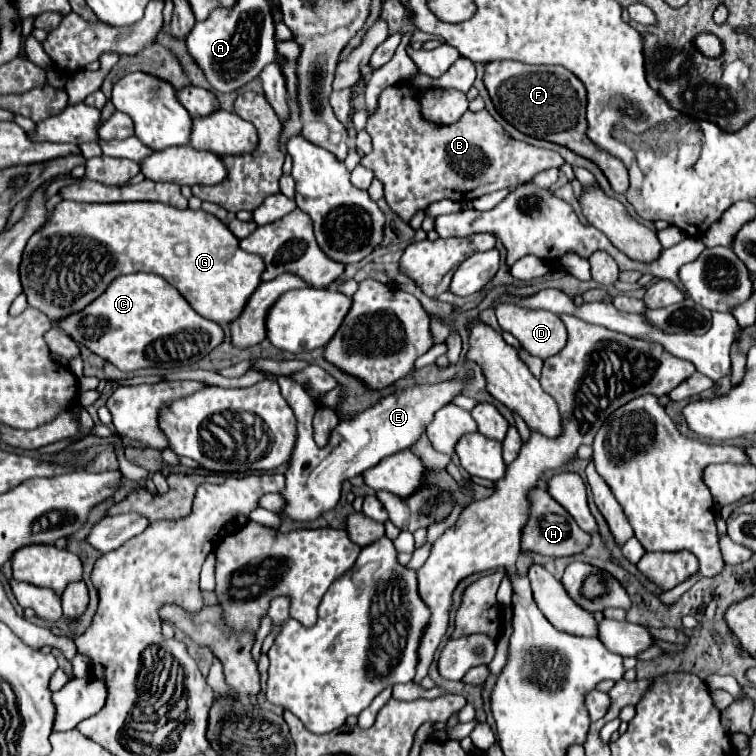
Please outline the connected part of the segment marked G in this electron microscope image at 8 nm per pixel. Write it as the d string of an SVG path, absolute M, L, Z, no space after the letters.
M61 201L55 205L49 221L43 229L31 235L21 257L21 283L27 303L51 321L69 313L81 311L93 299L97 299L107 285L127 273L155 273L173 285L187 303L203 317L215 323L229 323L241 315L245 301L261 283L265 265L261 257L239 249L239 239L229 233L227 225L205 211L177 209L165 203L77 203Z

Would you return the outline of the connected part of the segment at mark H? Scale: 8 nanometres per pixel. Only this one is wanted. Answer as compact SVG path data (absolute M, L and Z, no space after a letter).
M543 487L531 489L527 497L531 503L531 509L529 509L529 519L525 523L525 529L521 531L523 551L535 551L549 557L569 557L569 555L581 553L589 545L589 535L579 529L573 517L569 517L569 513L561 509L561 505L553 501L553 497L549 497L549 493Z

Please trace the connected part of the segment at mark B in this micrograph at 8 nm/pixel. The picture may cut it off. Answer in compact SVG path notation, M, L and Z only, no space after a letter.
M397 85L387 87L379 97L379 107L377 107L375 115L371 115L367 119L365 131L373 139L373 151L369 155L361 157L359 163L363 167L371 169L375 179L379 179L383 183L387 205L405 223L409 223L417 211L423 211L433 201L451 199L457 203L467 203L467 201L487 195L487 193L527 183L539 171L545 171L551 167L559 169L563 165L563 157L559 153L541 149L541 147L533 147L533 145L527 145L523 141L515 141L513 137L509 137L503 131L503 127L485 109L479 113L467 111L465 115L461 115L461 119L457 123L447 125L447 127L437 127L437 125L425 121L419 111L415 91L411 87L397 87Z

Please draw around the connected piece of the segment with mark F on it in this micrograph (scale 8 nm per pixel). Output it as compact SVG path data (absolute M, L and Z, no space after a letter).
M491 61L485 65L483 83L499 115L513 127L517 127L521 133L563 145L573 153L593 161L605 173L615 193L625 193L629 189L627 169L621 165L621 161L609 157L609 153L601 153L595 145L589 145L589 139L585 137L585 87L565 67L525 65L517 61Z

